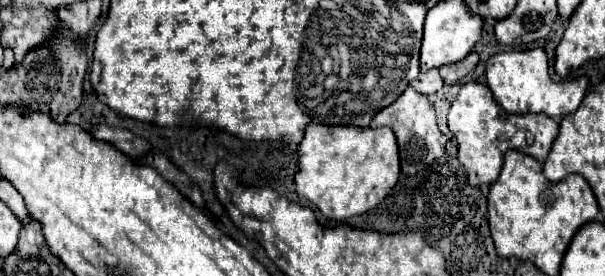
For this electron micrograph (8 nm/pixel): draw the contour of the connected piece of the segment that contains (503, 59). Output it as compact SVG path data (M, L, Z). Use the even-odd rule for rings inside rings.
M544 49L496 53L486 63L486 81L494 101L502 109L506 109L506 113L544 113L556 121L574 113L588 89L588 77L580 77L572 83L552 83L548 75L548 59Z

